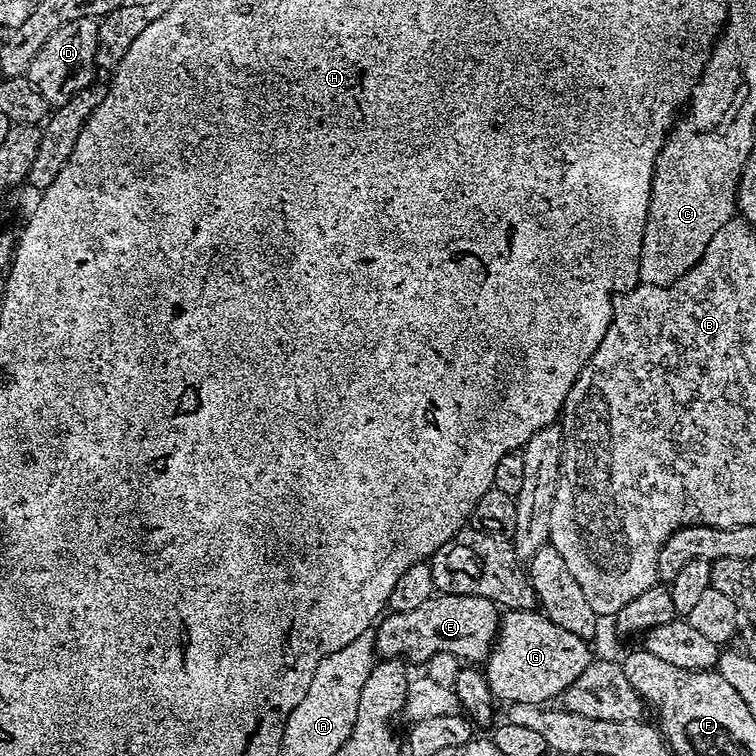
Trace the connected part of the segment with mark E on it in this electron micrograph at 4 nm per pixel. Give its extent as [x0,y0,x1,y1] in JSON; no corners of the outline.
[374,594,501,662]

